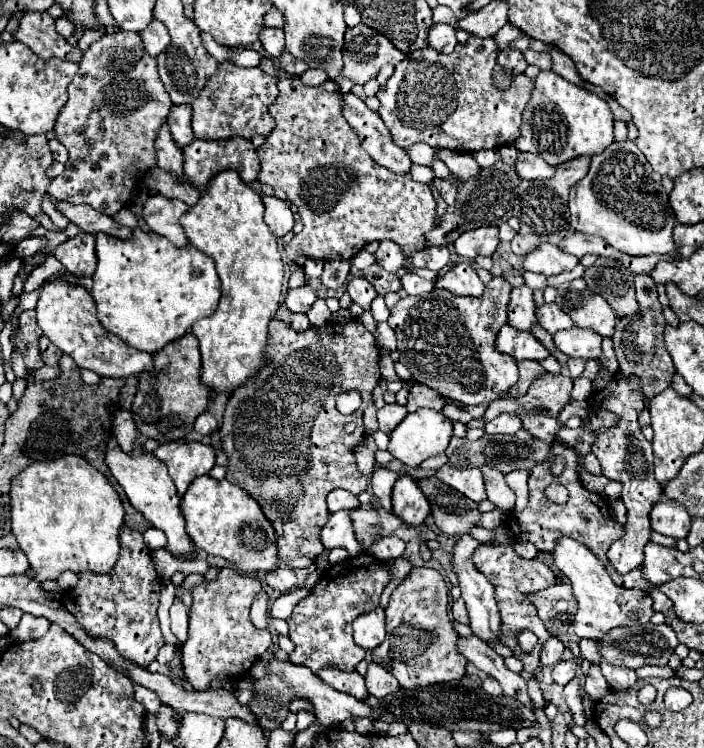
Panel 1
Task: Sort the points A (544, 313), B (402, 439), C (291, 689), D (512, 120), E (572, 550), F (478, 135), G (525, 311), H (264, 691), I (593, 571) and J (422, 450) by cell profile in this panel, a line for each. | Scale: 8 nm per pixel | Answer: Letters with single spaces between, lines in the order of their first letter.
A
B J
C H
D F
E I
G

